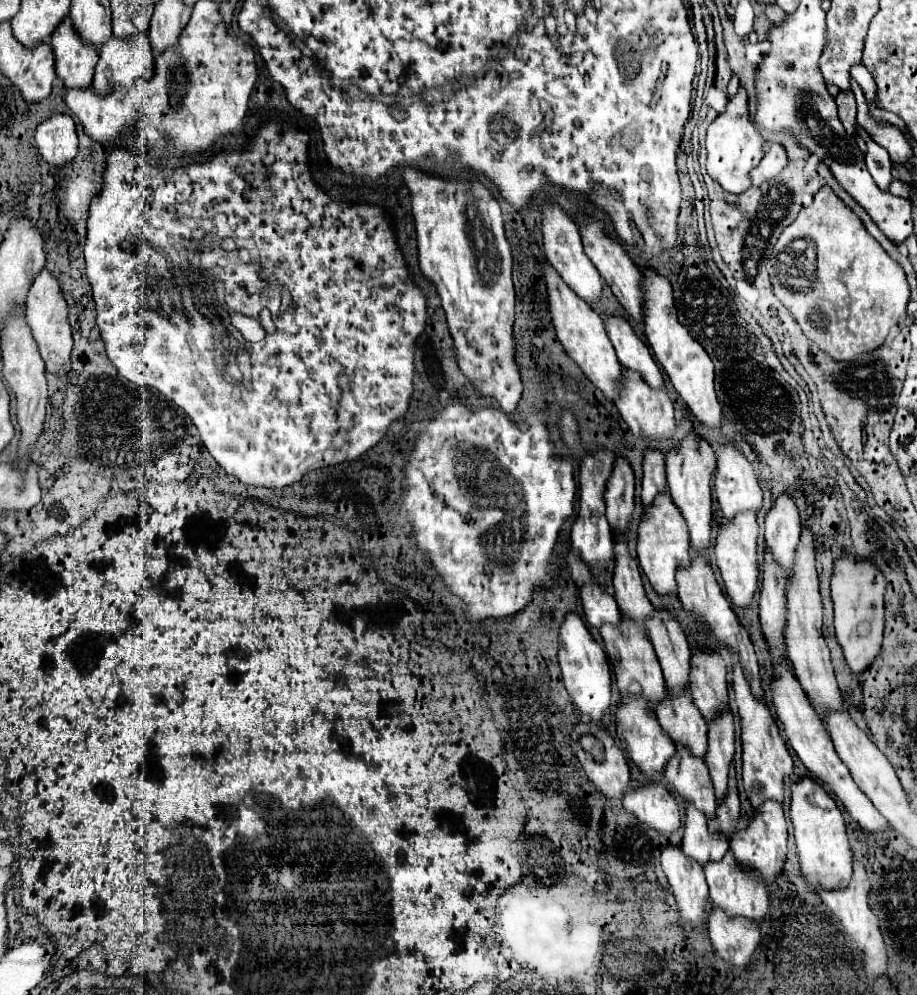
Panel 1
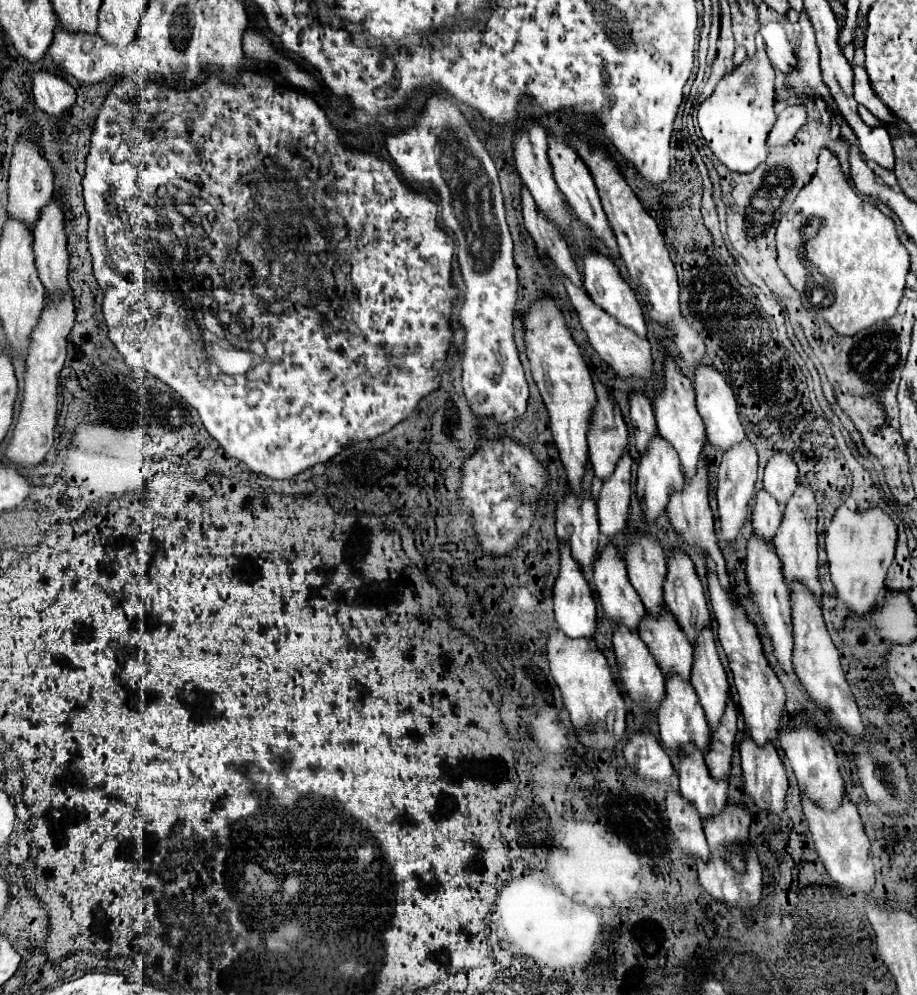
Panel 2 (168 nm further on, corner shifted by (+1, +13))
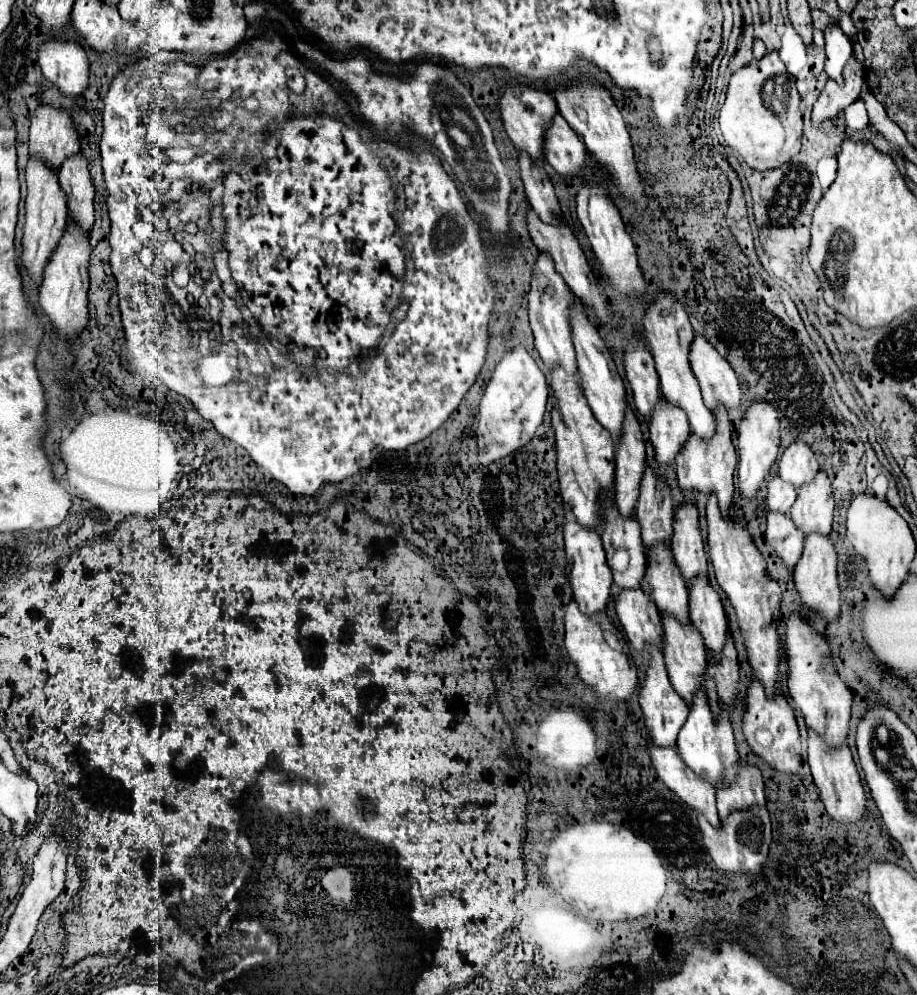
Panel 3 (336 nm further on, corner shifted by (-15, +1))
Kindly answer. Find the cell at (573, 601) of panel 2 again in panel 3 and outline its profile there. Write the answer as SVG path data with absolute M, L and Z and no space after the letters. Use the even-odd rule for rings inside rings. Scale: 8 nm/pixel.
M564 513L564 543L566 543L566 573L570 579L570 585L574 589L574 597L580 605L580 611L586 615L592 615L594 611L606 609L610 601L610 587L612 587L612 571L606 563L606 553L602 547L602 539L598 533L592 533L592 529L584 529L582 525L576 525L576 517L572 513Z

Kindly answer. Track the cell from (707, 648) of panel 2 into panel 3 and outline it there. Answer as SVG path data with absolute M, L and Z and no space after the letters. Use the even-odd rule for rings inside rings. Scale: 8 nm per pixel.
M692 581L692 589L688 589L688 613L704 637L706 649L718 653L726 639L726 615L720 595L710 581Z

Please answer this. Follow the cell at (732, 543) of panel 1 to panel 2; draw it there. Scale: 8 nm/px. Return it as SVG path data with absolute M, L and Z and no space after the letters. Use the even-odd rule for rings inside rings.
M746 439L744 443L736 445L734 449L726 451L718 469L718 515L720 515L720 535L728 541L734 543L738 537L740 529L746 523L748 517L748 503L754 497L754 485L756 485L756 467L758 467L758 455L754 445Z

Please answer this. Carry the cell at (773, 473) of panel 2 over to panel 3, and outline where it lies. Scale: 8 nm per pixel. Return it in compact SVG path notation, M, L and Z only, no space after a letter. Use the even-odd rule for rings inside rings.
M804 441L790 443L778 461L778 475L796 489L808 483L818 469L816 455Z

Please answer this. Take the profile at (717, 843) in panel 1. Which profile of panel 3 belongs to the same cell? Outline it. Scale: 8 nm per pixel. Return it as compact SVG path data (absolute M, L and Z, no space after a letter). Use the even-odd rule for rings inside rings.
M696 693L696 697L692 699L692 705L690 705L690 713L688 713L688 719L686 723L682 725L680 733L678 733L678 751L684 759L684 763L688 767L692 767L696 773L700 773L708 783L716 785L718 781L732 781L734 775L736 775L736 763L738 763L738 751L736 751L736 745L734 745L734 735L732 735L732 727L730 727L730 715L726 709L720 709L720 715L716 717L708 705L708 699L706 695L702 693Z

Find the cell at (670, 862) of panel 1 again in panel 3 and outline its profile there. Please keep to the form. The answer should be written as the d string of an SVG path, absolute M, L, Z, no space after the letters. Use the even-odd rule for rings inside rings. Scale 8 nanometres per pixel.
M648 739L648 753L652 759L652 765L658 773L658 777L692 809L702 813L712 825L720 825L718 813L716 813L716 799L714 789L708 785L708 781L700 781L698 773L692 773L688 765L684 765L680 753L674 749L660 749L658 745L652 745Z

